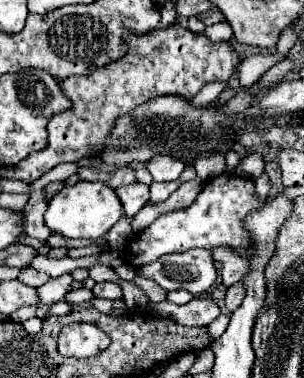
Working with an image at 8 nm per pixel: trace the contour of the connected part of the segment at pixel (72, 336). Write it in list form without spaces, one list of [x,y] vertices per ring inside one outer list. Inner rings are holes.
[[[70,323],[62,328],[57,346],[62,356],[90,358],[108,346],[108,336],[89,323]]]

